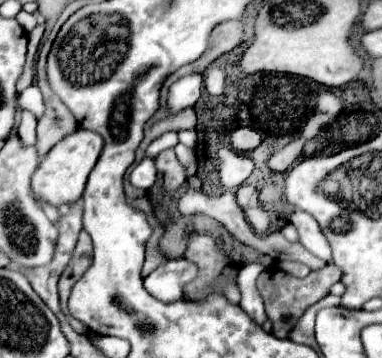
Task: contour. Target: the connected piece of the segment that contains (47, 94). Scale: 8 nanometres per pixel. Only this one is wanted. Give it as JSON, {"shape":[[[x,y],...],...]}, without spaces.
{"shape":[[[43,51],[41,59],[37,61],[37,85],[45,99],[45,115],[37,123],[37,151],[39,157],[45,157],[47,151],[53,149],[53,145],[57,145],[63,137],[71,135],[79,127],[73,119],[73,113],[65,107],[65,103],[61,103],[61,99],[57,99],[57,95],[53,95],[49,87],[47,61],[43,59]]]}

